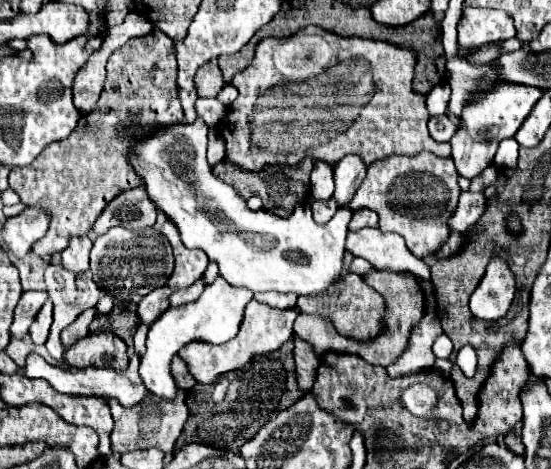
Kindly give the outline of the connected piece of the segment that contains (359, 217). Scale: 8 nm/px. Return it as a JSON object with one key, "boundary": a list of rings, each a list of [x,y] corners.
{"boundary":[[[367,208],[355,210],[353,218],[349,222],[349,230],[361,230],[365,226],[377,226],[377,220],[379,220],[379,216],[373,210],[367,210]]]}

